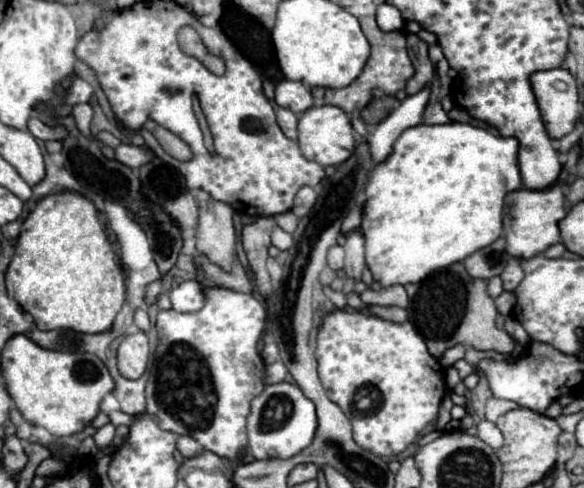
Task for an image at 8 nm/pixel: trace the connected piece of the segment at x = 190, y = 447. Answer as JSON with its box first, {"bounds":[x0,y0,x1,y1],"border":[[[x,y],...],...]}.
{"bounds":[176,435,202,457],"border":[[[178,435],[178,445],[176,447],[184,457],[194,457],[202,451],[202,445],[198,445],[198,441],[194,441],[192,437],[182,437],[182,435]]]}

